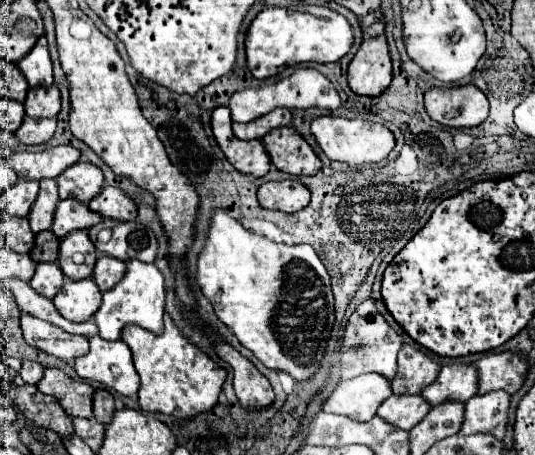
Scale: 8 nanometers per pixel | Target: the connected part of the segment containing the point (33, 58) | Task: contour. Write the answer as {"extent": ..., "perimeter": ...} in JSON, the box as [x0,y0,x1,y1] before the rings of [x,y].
{"extent":[16,37,52,87],"perimeter":[[[40,37],[38,43],[30,49],[30,53],[24,55],[24,59],[18,61],[16,65],[24,73],[30,87],[52,85],[52,61],[50,61],[50,55],[48,55],[46,37]]]}

